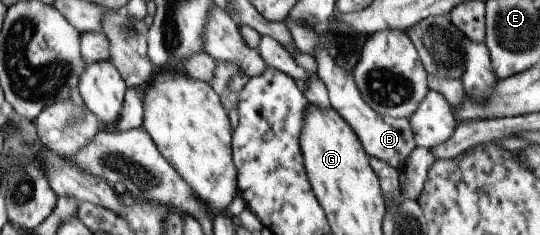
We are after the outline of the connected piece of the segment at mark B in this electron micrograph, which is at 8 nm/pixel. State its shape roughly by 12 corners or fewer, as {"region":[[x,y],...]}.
{"region":[[322,41],[312,57],[329,107],[368,157],[400,169],[416,147],[409,121],[366,105]]}

